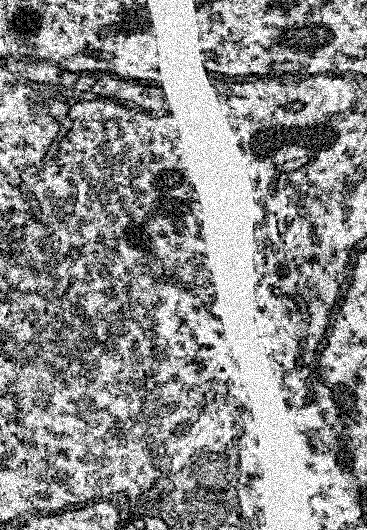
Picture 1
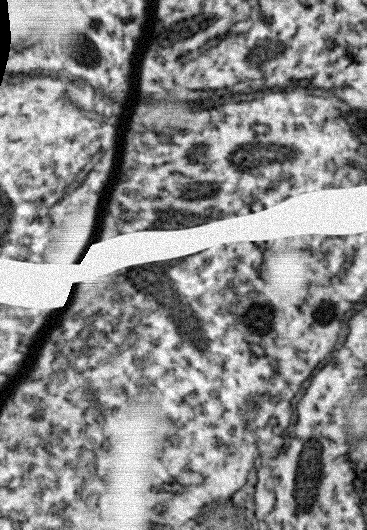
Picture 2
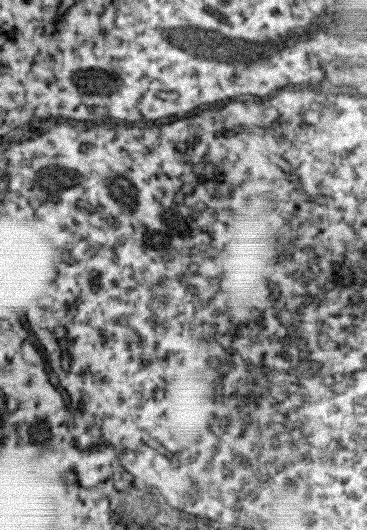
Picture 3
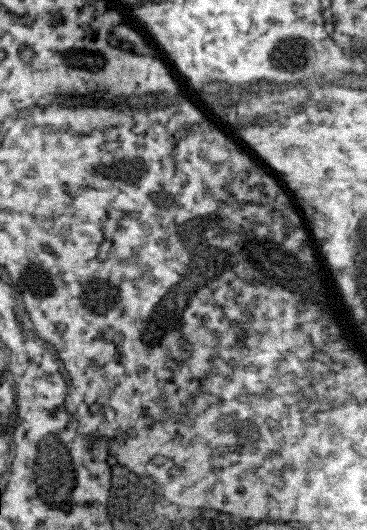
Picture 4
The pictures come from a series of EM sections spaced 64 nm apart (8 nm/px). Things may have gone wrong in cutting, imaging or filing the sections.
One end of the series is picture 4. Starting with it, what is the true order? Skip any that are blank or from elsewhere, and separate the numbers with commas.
4, 2, 1, 3

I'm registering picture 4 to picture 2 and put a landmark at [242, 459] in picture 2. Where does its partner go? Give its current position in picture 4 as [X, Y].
[123, 438]

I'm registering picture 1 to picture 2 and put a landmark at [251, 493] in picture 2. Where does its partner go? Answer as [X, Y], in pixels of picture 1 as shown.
[235, 444]

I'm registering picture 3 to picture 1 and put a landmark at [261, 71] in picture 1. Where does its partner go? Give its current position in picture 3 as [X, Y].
[119, 114]

